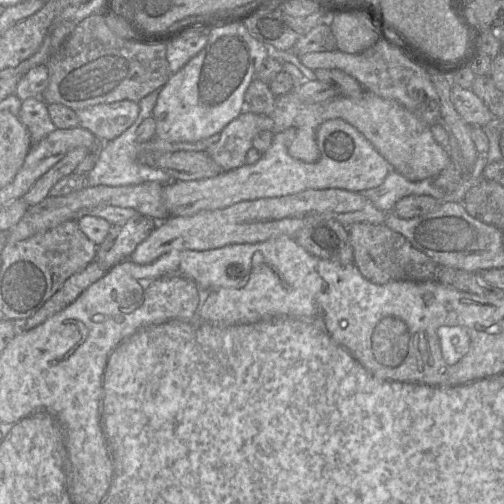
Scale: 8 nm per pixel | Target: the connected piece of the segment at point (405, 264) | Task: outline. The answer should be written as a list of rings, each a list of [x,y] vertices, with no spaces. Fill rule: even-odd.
[[[353,223],[346,227],[353,248],[353,264],[370,282],[382,285],[392,281],[438,282],[440,264],[414,248],[401,234],[384,224]]]

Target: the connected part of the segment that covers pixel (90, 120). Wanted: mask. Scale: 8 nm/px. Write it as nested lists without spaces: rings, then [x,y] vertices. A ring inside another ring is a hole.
[[[122,100],[74,111],[79,119],[79,127],[90,131],[98,142],[108,142],[135,123],[140,107],[138,102]]]

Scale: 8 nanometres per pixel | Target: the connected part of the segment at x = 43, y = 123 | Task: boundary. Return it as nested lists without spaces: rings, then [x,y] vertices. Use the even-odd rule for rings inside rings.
[[[40,98],[23,100],[17,117],[29,133],[31,146],[56,129],[50,119],[47,104]]]

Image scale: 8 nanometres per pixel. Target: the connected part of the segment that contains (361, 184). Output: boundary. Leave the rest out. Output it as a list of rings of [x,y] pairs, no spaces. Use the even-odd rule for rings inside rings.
[[[328,119],[317,127],[318,158],[314,162],[306,163],[289,155],[288,145],[295,135],[296,130],[292,127],[274,133],[272,145],[254,164],[244,164],[211,178],[175,180],[164,184],[163,199],[169,216],[192,216],[240,201],[285,196],[307,189],[336,188],[359,192],[380,185],[391,169],[372,144],[342,119]]]

